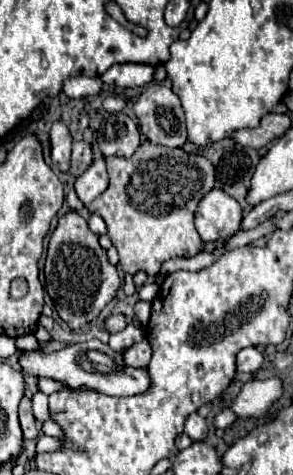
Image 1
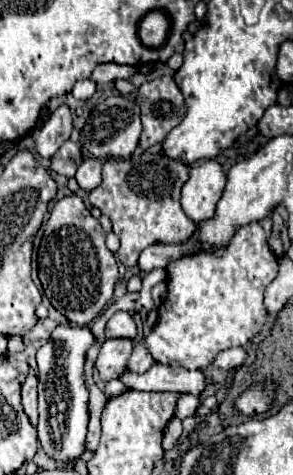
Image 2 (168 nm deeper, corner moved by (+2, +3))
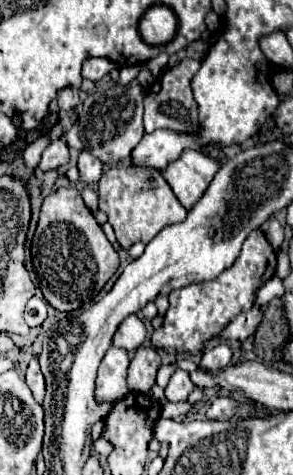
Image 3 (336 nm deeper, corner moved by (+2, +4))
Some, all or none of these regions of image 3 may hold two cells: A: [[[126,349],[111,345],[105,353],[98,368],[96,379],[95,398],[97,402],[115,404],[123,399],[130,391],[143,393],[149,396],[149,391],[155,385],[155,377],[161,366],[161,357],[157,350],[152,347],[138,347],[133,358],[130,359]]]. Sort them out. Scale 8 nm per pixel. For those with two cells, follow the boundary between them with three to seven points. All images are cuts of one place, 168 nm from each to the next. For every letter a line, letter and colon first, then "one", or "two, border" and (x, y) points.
A: two, border (130, 359), (125, 377), (126, 385), (130, 390)

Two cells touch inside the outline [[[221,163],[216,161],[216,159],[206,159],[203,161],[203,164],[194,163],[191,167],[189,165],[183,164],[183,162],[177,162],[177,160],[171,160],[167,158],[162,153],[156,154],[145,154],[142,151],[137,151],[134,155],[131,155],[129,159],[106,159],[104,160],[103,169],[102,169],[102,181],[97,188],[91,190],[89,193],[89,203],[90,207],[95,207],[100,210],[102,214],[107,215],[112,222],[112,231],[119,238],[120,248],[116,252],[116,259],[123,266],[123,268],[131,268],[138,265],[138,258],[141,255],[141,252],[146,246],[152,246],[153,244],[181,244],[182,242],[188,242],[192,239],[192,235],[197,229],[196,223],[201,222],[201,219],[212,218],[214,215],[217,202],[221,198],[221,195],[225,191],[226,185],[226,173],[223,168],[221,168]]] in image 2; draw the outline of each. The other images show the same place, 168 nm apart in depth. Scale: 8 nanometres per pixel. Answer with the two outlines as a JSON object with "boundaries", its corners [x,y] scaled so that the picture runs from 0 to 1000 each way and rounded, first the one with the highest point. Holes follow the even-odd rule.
{"boundaries":[[[[485,318],[440,335],[355,337],[345,387],[300,408],[300,425],[307,436],[321,434],[379,461],[382,486],[413,509],[392,537],[420,564],[471,558],[471,543],[498,518],[618,514],[655,503],[672,474],[618,436],[618,396],[645,354],[553,322],[495,324]]],[[[703,335],[693,345],[662,343],[618,396],[618,436],[659,463],[724,459],[741,425],[768,402],[771,364],[737,335]]]]}

